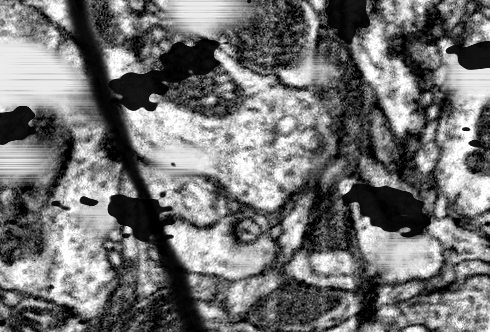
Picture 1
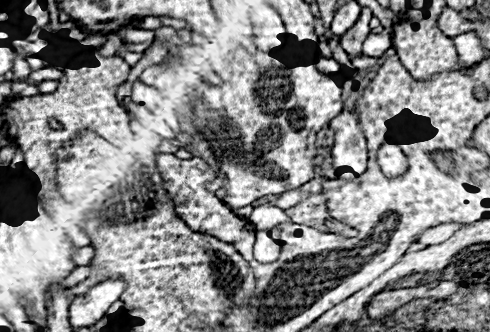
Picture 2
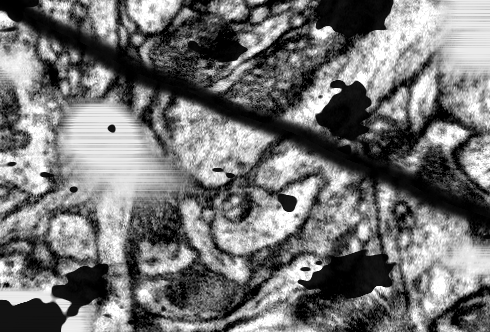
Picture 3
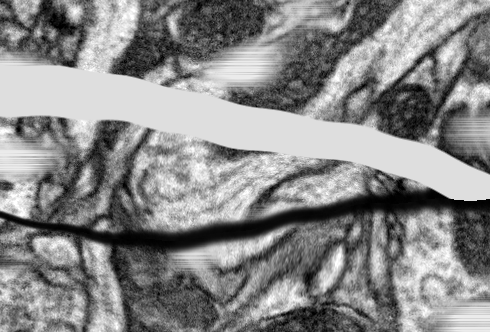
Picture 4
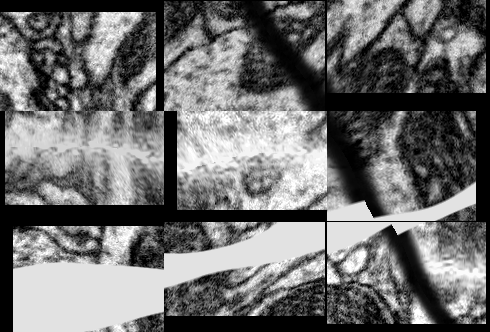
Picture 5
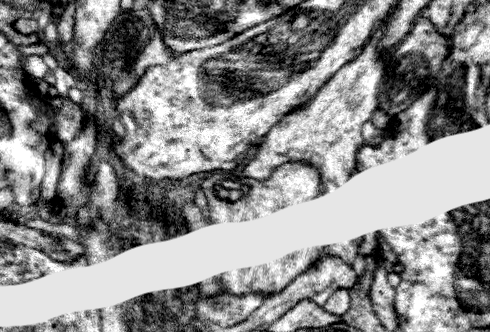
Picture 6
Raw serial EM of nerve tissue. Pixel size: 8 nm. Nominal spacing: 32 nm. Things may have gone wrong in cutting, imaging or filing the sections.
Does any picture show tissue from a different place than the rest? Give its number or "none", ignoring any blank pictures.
2

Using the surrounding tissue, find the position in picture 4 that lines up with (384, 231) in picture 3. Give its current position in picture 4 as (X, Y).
(374, 239)

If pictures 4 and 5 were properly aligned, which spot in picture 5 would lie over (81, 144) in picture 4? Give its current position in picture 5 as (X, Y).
(95, 78)

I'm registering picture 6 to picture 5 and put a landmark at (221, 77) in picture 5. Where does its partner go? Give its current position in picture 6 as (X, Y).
(185, 94)

